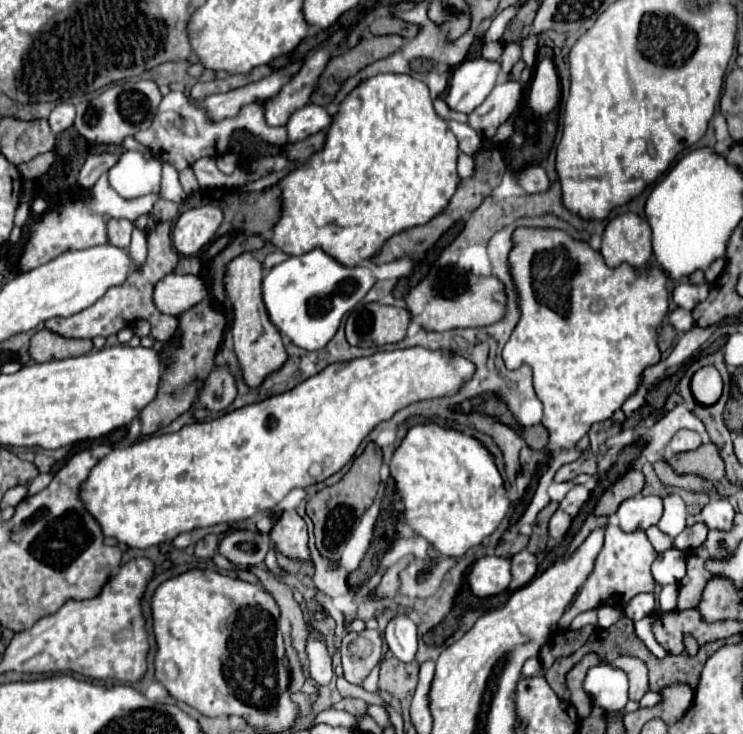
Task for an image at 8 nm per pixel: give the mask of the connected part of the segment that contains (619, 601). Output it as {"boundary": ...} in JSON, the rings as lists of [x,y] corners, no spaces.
{"boundary":[[[616,514],[609,516],[608,521],[605,527],[605,546],[595,562],[595,568],[589,574],[589,578],[585,580],[585,584],[579,590],[573,604],[565,610],[565,614],[559,620],[559,628],[563,628],[563,630],[567,630],[573,618],[585,610],[597,608],[601,604],[611,604],[611,606],[623,608],[633,596],[655,590],[655,582],[651,576],[651,564],[657,558],[657,552],[653,550],[653,546],[649,546],[645,532],[643,530],[623,532],[619,527]]]}

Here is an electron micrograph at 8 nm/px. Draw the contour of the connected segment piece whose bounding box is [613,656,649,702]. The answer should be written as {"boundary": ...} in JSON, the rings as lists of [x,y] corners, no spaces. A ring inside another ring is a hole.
{"boundary":[[[619,656],[613,666],[621,666],[621,670],[625,670],[629,674],[629,700],[639,702],[647,688],[647,666],[643,660],[639,658],[631,658],[631,656]]]}

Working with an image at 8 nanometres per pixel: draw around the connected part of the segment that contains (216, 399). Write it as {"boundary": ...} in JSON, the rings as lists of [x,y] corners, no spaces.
{"boundary":[[[217,364],[211,374],[203,380],[197,402],[203,404],[209,412],[223,412],[237,396],[235,376],[229,372],[227,364]]]}

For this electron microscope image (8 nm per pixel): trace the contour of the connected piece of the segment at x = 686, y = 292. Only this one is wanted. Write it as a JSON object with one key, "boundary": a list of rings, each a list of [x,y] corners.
{"boundary":[[[683,282],[673,290],[673,302],[679,308],[693,310],[695,304],[699,304],[701,300],[707,298],[707,292],[709,292],[707,286],[691,286],[689,282]]]}

